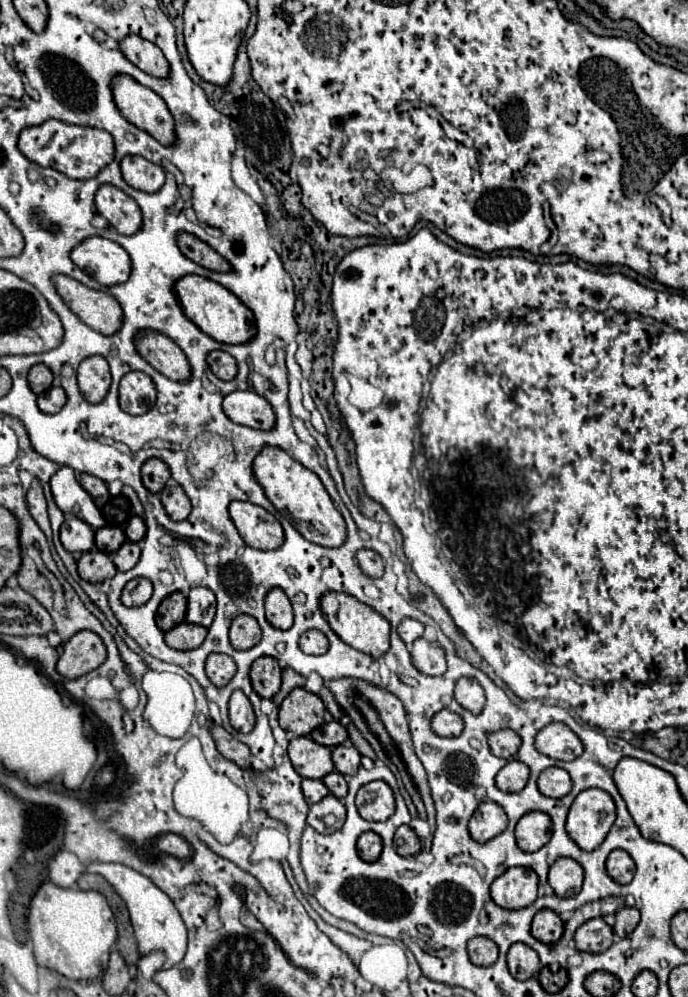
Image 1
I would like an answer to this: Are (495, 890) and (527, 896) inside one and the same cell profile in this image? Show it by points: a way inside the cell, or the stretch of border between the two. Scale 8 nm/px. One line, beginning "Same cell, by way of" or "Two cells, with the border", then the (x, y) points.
Same cell, by way of (506, 904)

